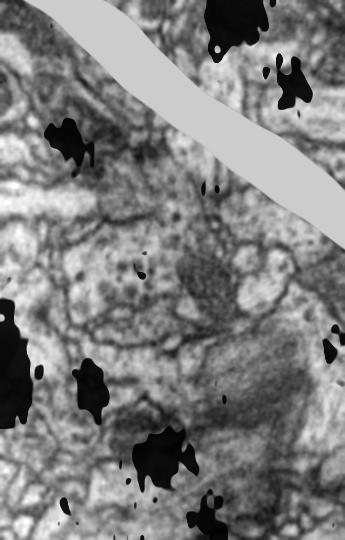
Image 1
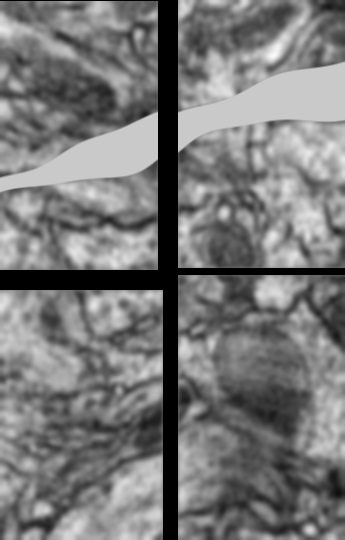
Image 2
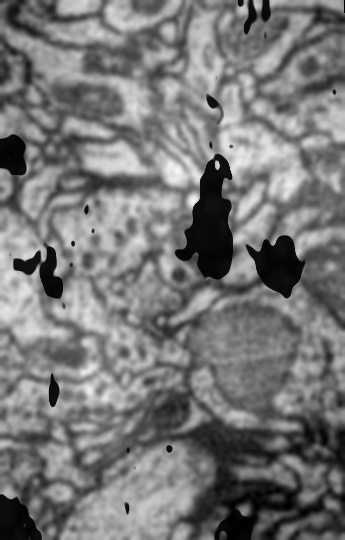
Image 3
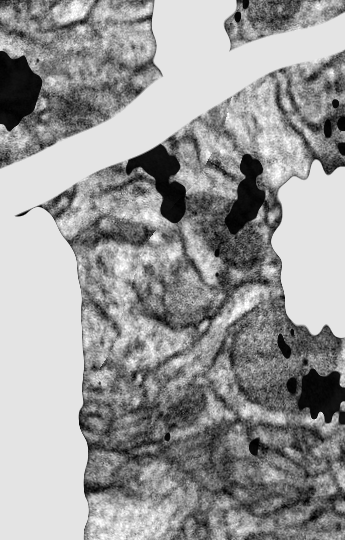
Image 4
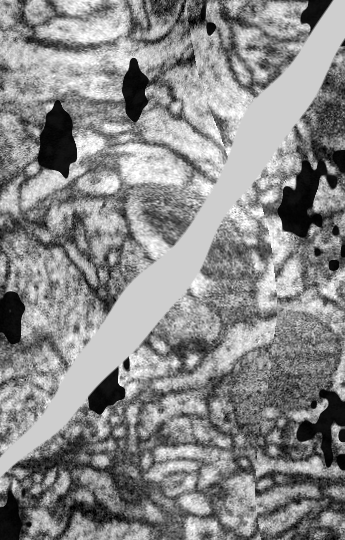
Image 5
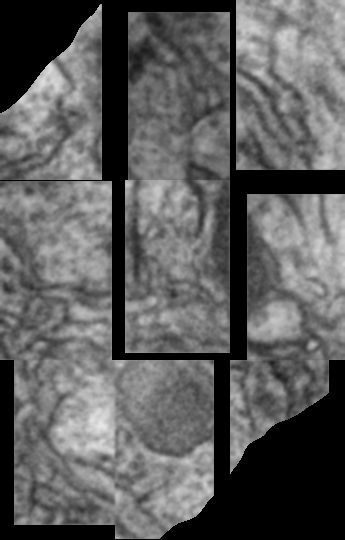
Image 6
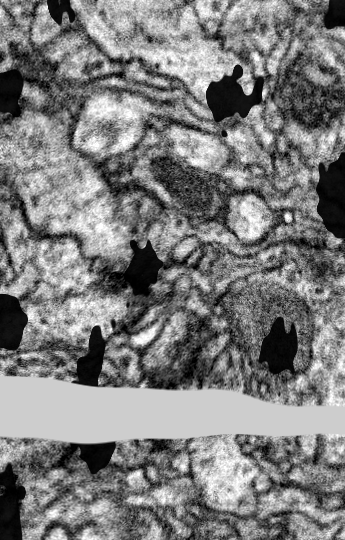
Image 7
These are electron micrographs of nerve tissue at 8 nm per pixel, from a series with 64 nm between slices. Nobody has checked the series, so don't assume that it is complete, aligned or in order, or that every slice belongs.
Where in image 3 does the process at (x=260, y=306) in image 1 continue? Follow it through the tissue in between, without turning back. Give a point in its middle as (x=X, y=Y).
(x=244, y=264)

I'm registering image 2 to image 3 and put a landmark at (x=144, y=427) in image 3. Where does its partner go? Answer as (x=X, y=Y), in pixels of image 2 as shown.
(x=130, y=444)

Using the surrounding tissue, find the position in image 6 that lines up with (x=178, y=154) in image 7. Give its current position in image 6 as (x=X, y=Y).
(x=261, y=221)

